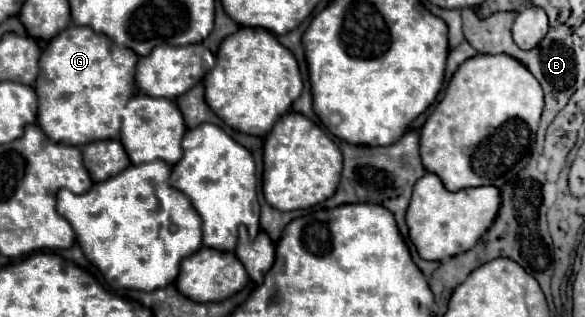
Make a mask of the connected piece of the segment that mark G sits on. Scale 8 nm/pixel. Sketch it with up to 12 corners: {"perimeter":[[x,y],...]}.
{"perimeter":[[68,26],[40,58],[38,126],[118,138],[138,56]]}

